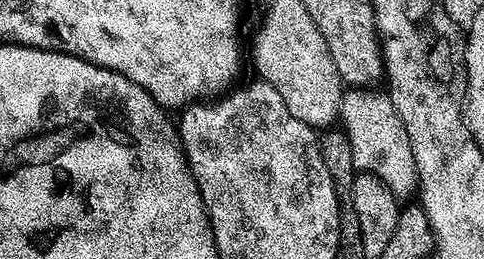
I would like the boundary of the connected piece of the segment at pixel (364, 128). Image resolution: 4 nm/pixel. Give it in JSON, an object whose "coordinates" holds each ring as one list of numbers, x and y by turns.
{"coordinates":[[351,88,342,97,339,118,352,144,353,165,357,172,371,173,385,183,399,200,417,192,418,172,407,129,385,95,374,95,370,89]]}

